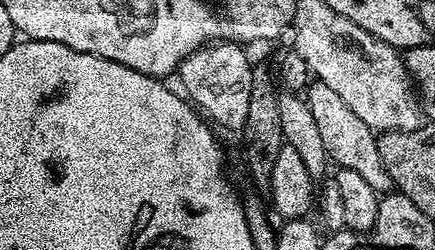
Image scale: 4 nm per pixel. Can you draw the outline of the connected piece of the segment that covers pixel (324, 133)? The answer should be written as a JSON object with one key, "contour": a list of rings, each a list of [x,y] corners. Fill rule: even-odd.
{"contour":[[[315,80],[308,83],[305,99],[313,119],[317,122],[317,130],[321,133],[321,142],[327,151],[328,161],[335,163],[336,160],[339,168],[361,174],[361,178],[365,178],[365,182],[369,182],[375,192],[386,194],[392,191],[389,170],[385,170],[385,162],[381,162],[376,133],[369,126],[365,126],[365,122],[361,122],[361,118],[357,118],[357,114],[353,114],[349,105],[330,86],[325,86],[325,82]]]}

